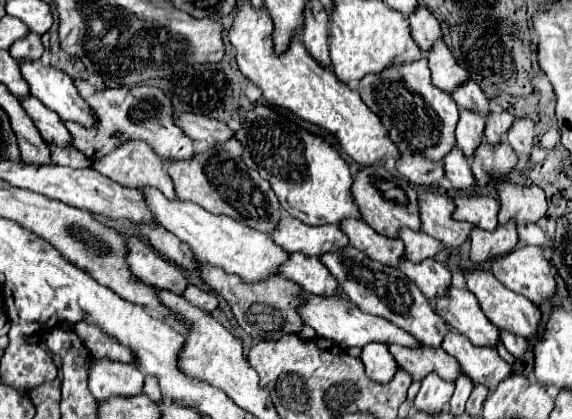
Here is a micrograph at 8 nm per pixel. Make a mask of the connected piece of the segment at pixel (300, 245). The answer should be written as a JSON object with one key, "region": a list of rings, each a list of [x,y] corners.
{"region":[[[292,216],[278,224],[278,230],[274,230],[272,238],[290,254],[302,252],[316,258],[350,246],[350,240],[340,230],[340,226],[308,226]]]}

